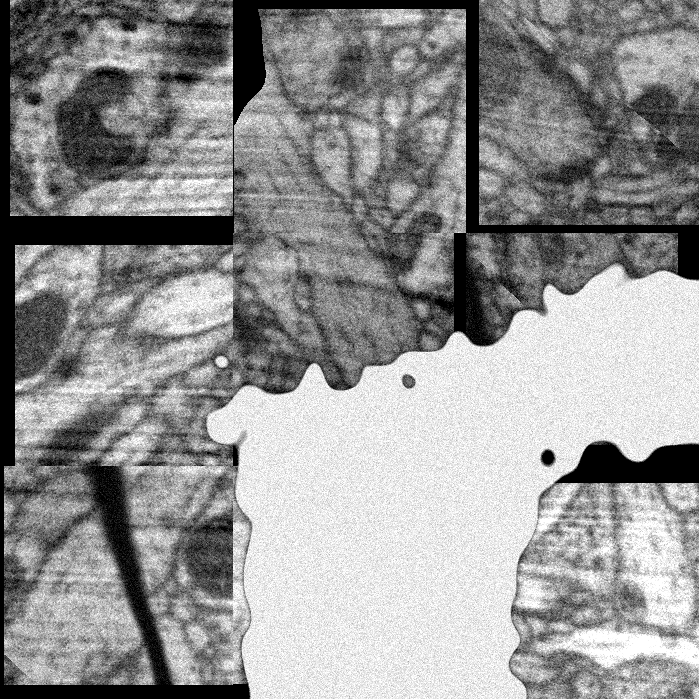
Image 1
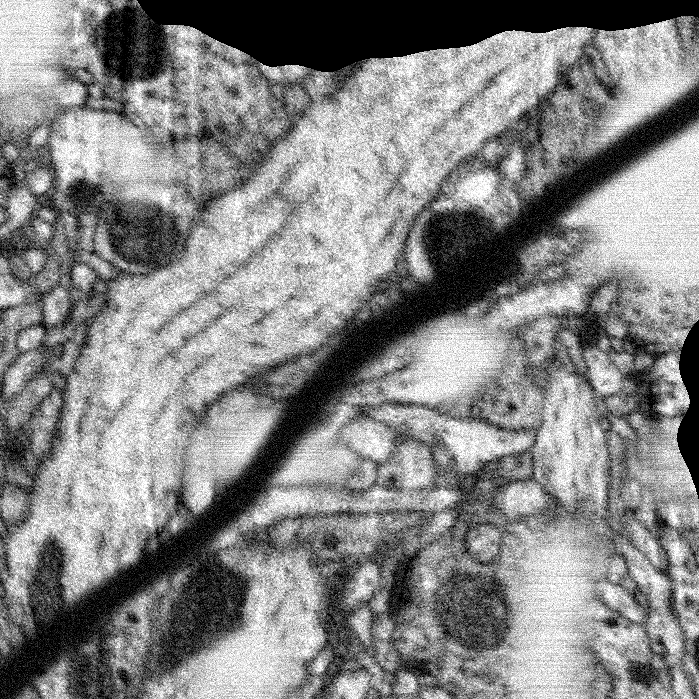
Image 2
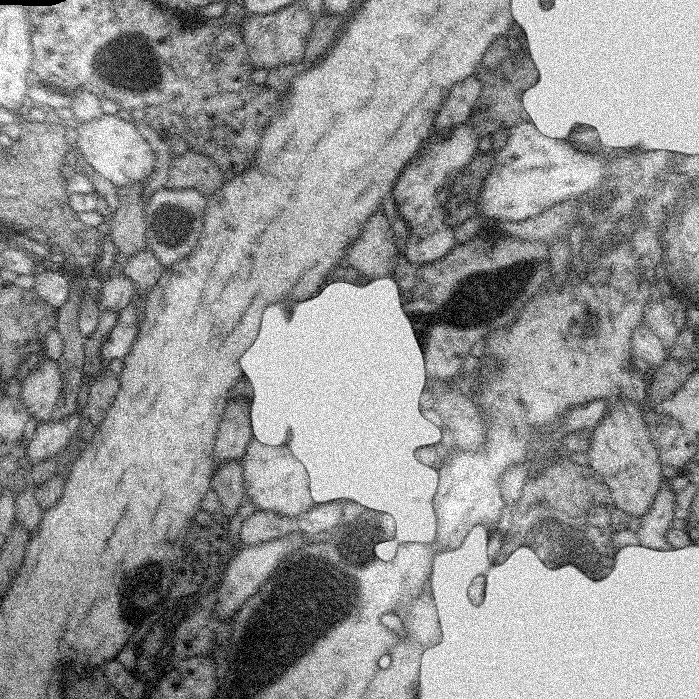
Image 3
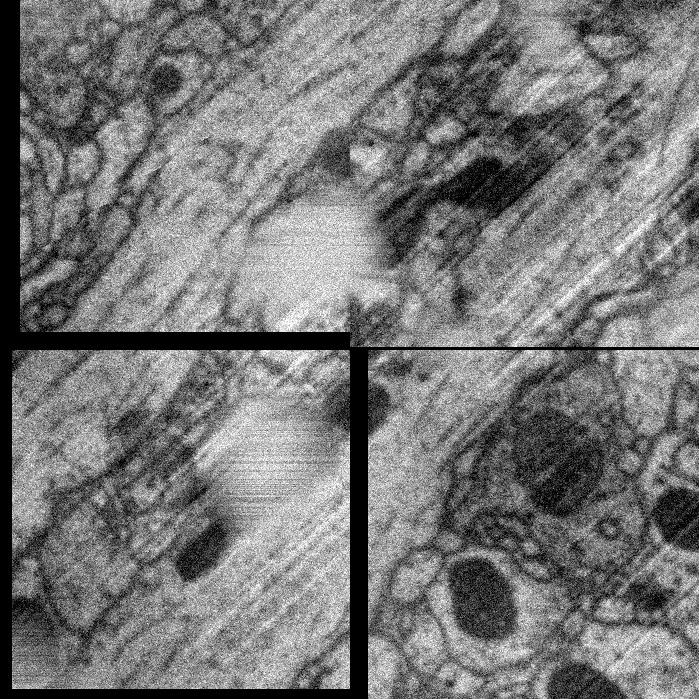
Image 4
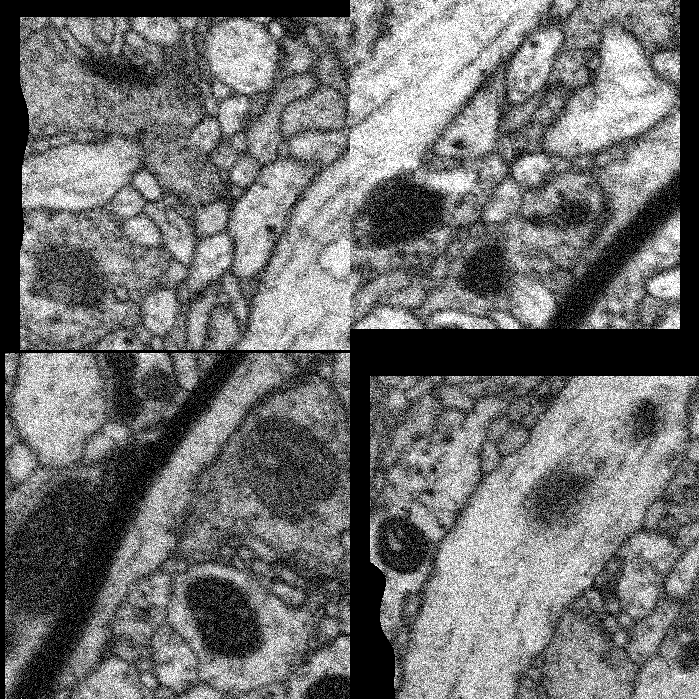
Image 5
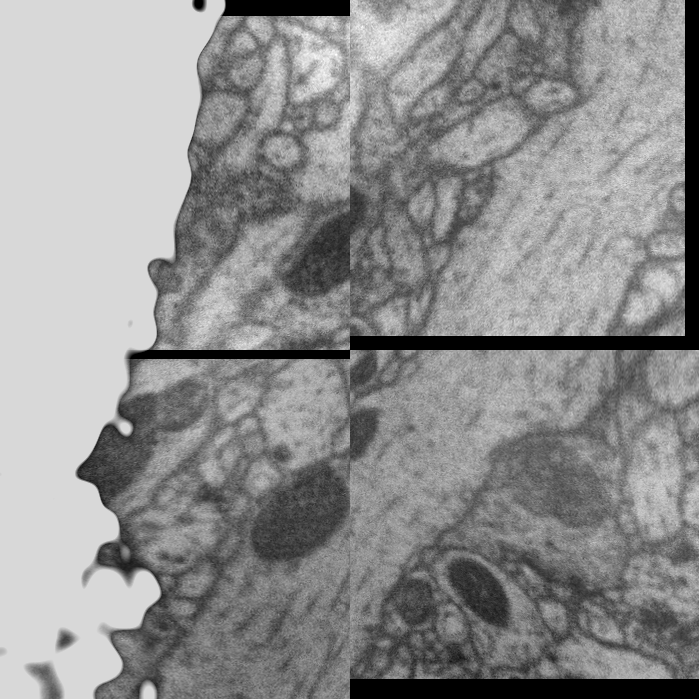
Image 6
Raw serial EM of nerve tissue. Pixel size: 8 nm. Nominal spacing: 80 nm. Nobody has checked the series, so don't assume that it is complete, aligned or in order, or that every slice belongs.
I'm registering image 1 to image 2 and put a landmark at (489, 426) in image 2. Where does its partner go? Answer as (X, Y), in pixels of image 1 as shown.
(567, 575)

